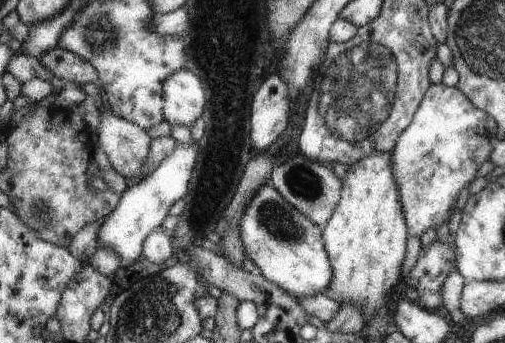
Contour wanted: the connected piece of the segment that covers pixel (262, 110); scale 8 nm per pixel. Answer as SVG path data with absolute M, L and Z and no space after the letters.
M274 73L268 76L254 94L250 108L250 147L262 153L290 124L286 83Z

